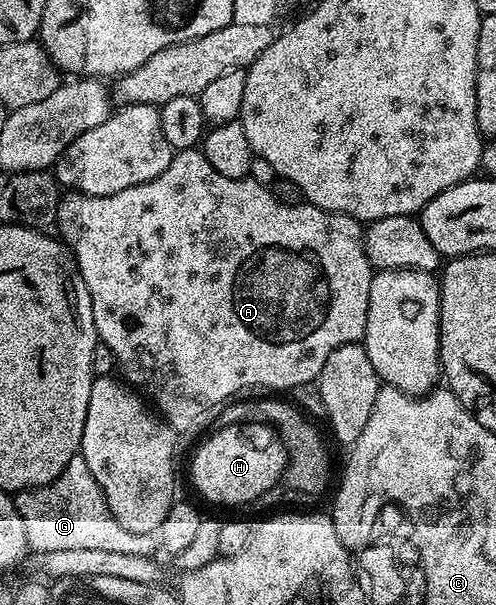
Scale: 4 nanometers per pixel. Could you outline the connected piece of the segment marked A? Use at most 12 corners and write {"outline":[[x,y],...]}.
{"outline":[[202,151],[59,201],[177,434],[362,341],[364,225]]}

